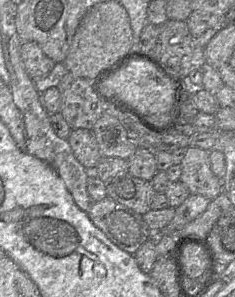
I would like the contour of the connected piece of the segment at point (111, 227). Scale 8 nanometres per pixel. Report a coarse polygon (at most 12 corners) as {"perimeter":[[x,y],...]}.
{"perimeter":[[108,196],[87,214],[134,255],[153,232],[143,215]]}

